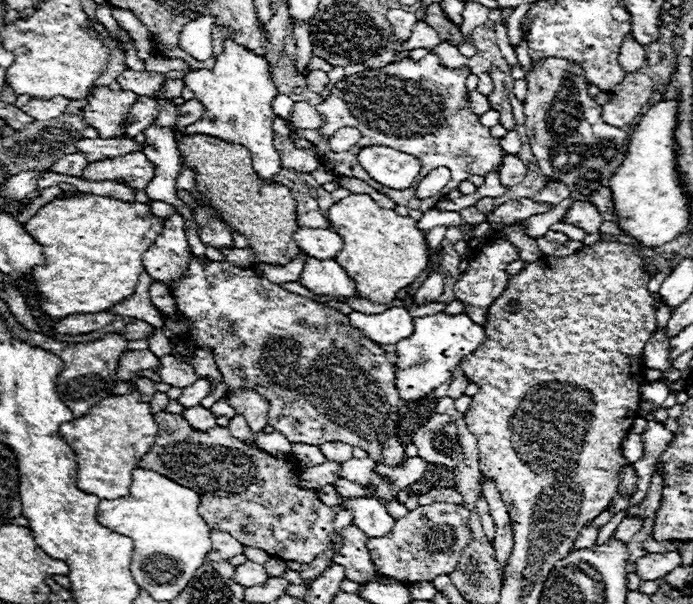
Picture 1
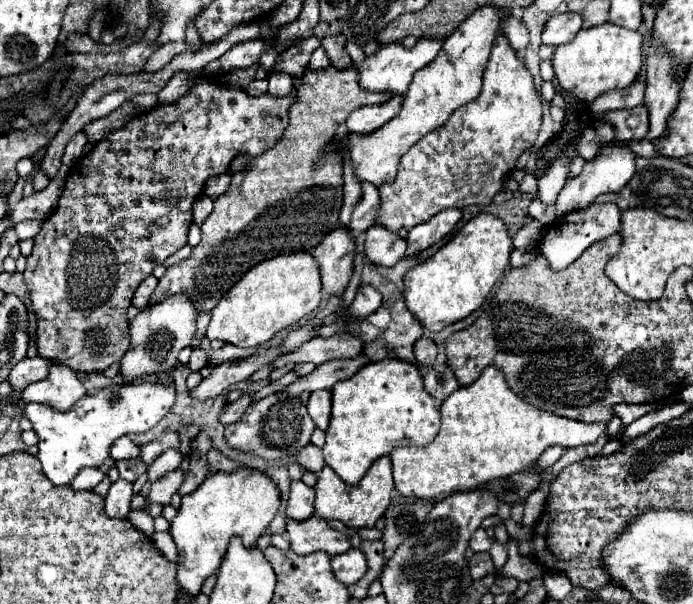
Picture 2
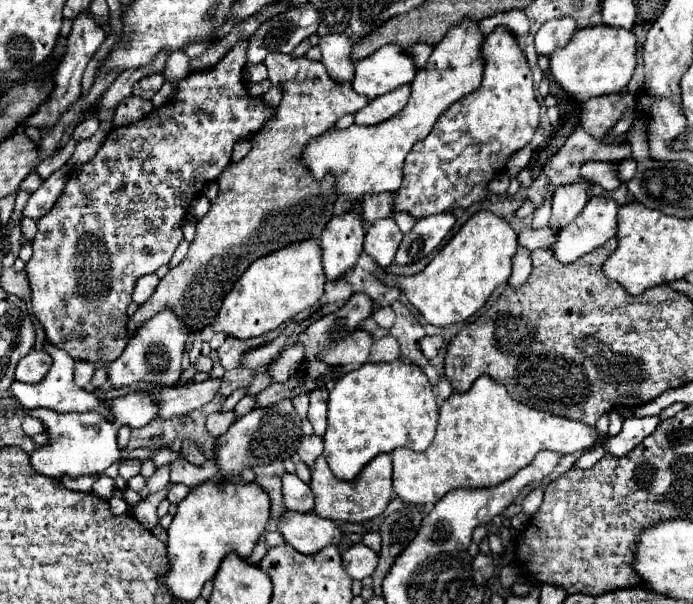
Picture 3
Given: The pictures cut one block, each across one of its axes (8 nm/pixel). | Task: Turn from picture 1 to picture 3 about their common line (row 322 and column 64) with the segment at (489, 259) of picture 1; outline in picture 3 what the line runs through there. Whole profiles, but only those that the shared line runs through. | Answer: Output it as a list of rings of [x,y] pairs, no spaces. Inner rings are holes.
[[[78,476],[78,478],[62,478],[62,484],[74,492],[92,492],[92,484],[98,480],[98,476]]]

